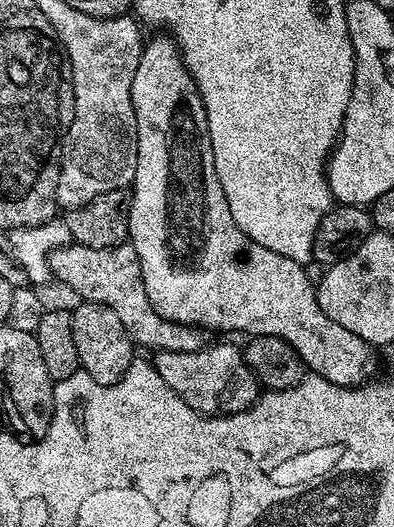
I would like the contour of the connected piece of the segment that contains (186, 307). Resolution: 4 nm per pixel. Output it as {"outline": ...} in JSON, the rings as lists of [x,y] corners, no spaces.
{"outline":[[[156,34],[153,40],[145,43],[142,54],[138,58],[138,70],[134,70],[134,82],[130,86],[130,94],[134,102],[134,114],[138,122],[138,170],[134,174],[134,182],[130,189],[132,194],[132,205],[130,206],[130,226],[128,227],[128,240],[132,249],[140,259],[142,270],[142,282],[146,286],[146,294],[154,306],[154,310],[162,318],[166,318],[175,324],[191,324],[197,328],[203,328],[212,332],[248,332],[249,337],[254,336],[282,336],[291,337],[296,324],[316,324],[316,368],[315,371],[321,376],[327,376],[332,383],[342,386],[360,386],[371,381],[376,372],[375,351],[370,350],[358,334],[350,334],[350,330],[338,326],[334,318],[322,314],[322,310],[316,301],[316,284],[304,271],[305,265],[294,262],[294,258],[282,258],[282,254],[274,254],[274,250],[266,250],[266,246],[258,246],[258,242],[251,240],[234,222],[230,214],[230,206],[226,202],[226,194],[222,194],[222,182],[218,182],[218,170],[214,170],[214,150],[210,146],[210,130],[206,122],[206,110],[202,98],[196,89],[196,83],[192,80],[184,59],[180,57],[180,47],[168,34]]]}

